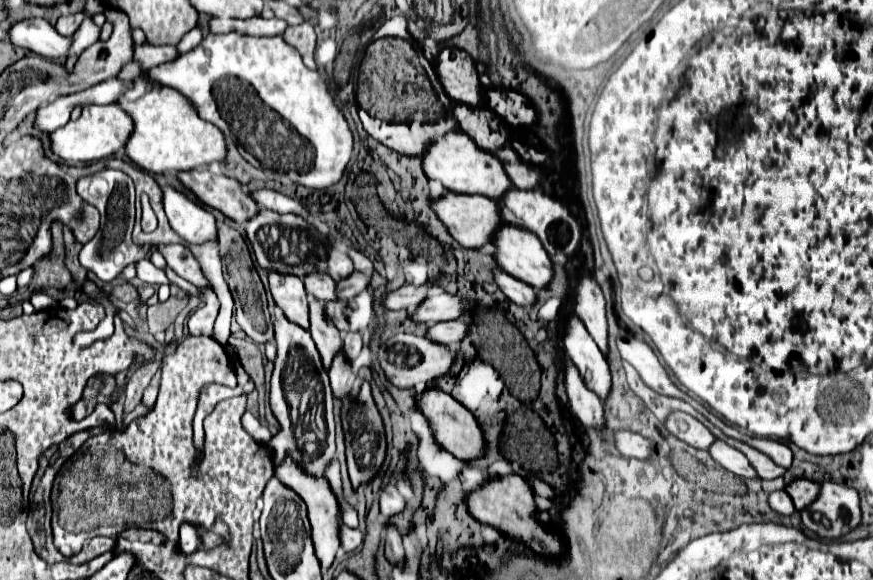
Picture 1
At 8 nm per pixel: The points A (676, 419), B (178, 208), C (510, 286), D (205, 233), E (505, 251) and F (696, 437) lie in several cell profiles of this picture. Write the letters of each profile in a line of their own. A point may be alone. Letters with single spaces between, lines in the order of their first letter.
A F
B D
C
E

